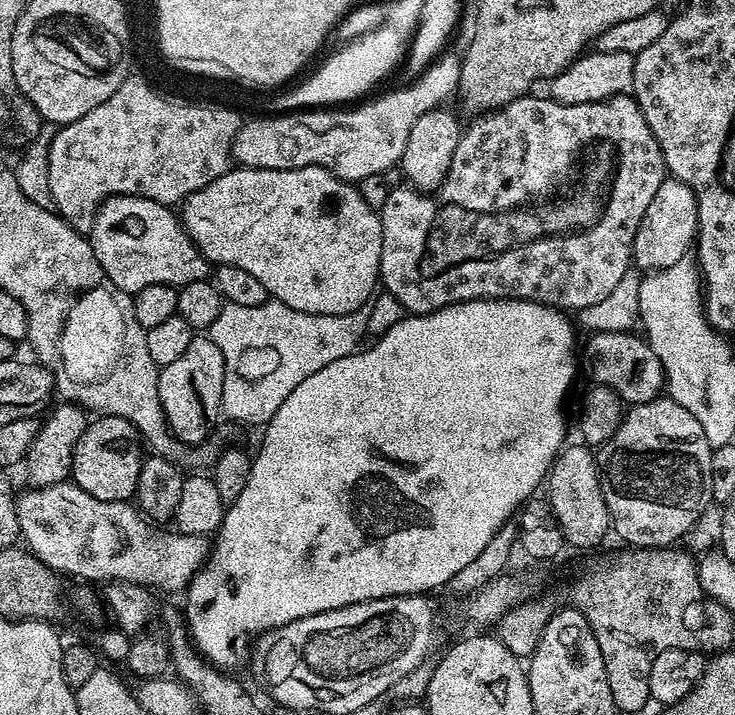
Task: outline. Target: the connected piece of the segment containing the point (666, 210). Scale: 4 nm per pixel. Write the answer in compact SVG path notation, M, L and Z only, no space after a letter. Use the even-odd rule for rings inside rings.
M675 178L664 179L662 186L658 186L658 194L654 194L654 202L646 206L646 214L636 231L632 247L635 267L645 268L643 271L648 274L676 267L693 247L697 218L698 206L692 188Z

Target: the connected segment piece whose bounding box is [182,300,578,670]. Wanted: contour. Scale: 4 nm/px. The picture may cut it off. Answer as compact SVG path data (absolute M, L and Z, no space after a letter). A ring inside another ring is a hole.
M464 300L461 304L451 304L445 308L440 308L436 312L426 312L423 314L408 314L403 320L398 321L390 330L386 330L375 341L373 348L365 347L357 350L351 356L338 358L338 362L330 362L330 366L322 366L318 374L310 374L306 382L294 386L290 398L278 406L278 410L268 419L268 423L263 425L264 441L260 444L260 453L251 457L252 469L246 482L246 490L238 494L238 498L232 504L227 505L224 513L224 520L220 523L220 531L215 533L214 543L210 548L210 555L207 565L196 573L194 579L188 583L186 595L183 597L184 610L183 619L191 635L191 643L197 652L208 661L209 664L221 669L232 670L232 667L240 660L240 655L244 652L244 640L248 632L263 634L273 628L280 628L283 624L294 622L298 618L306 618L314 614L322 614L326 610L338 610L351 604L361 604L367 600L384 600L387 596L419 596L421 594L432 594L435 588L451 585L454 574L458 570L463 570L473 558L478 558L482 554L486 542L498 534L498 530L503 524L509 523L523 508L527 500L533 499L537 495L536 487L545 483L548 469L556 460L558 453L565 447L564 440L564 399L568 396L568 387L572 384L572 379L576 376L576 352L578 356L578 344L576 348L576 332L572 329L572 324L567 320L565 313L559 308L552 308L548 304L540 304L536 300Z

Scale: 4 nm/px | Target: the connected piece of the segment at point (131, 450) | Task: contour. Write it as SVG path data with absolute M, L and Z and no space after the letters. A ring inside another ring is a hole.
M97 415L89 423L82 438L78 438L78 446L74 450L72 459L70 480L82 490L86 490L86 494L99 500L131 501L136 495L139 471L142 470L145 457L142 437L133 424L126 422L126 418Z

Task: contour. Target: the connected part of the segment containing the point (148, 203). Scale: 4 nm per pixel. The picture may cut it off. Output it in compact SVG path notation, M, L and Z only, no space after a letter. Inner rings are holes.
M110 196L100 205L92 219L92 249L106 278L110 278L118 290L135 294L146 290L146 286L179 286L209 279L209 261L188 236L181 217L172 212L175 211L169 205L141 196Z

